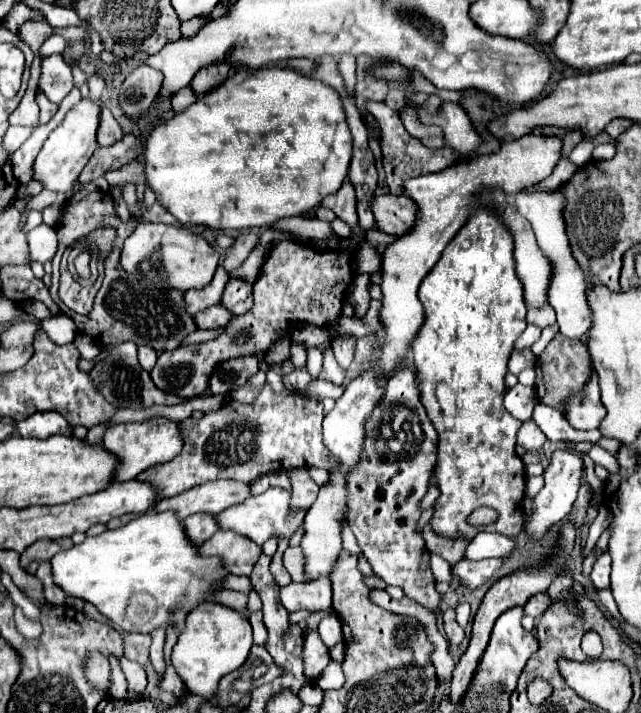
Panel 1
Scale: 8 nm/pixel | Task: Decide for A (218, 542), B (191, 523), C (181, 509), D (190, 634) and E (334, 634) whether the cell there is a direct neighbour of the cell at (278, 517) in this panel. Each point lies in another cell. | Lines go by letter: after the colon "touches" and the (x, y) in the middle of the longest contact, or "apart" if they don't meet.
A: touches (241, 535)
B: touches (215, 522)
C: touches (232, 505)
D: apart
E: apart

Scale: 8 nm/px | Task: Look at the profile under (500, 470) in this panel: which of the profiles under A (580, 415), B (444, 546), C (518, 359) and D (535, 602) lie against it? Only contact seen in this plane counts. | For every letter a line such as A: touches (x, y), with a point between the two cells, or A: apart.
A: apart
B: touches (446, 537)
C: touches (508, 360)
D: apart

